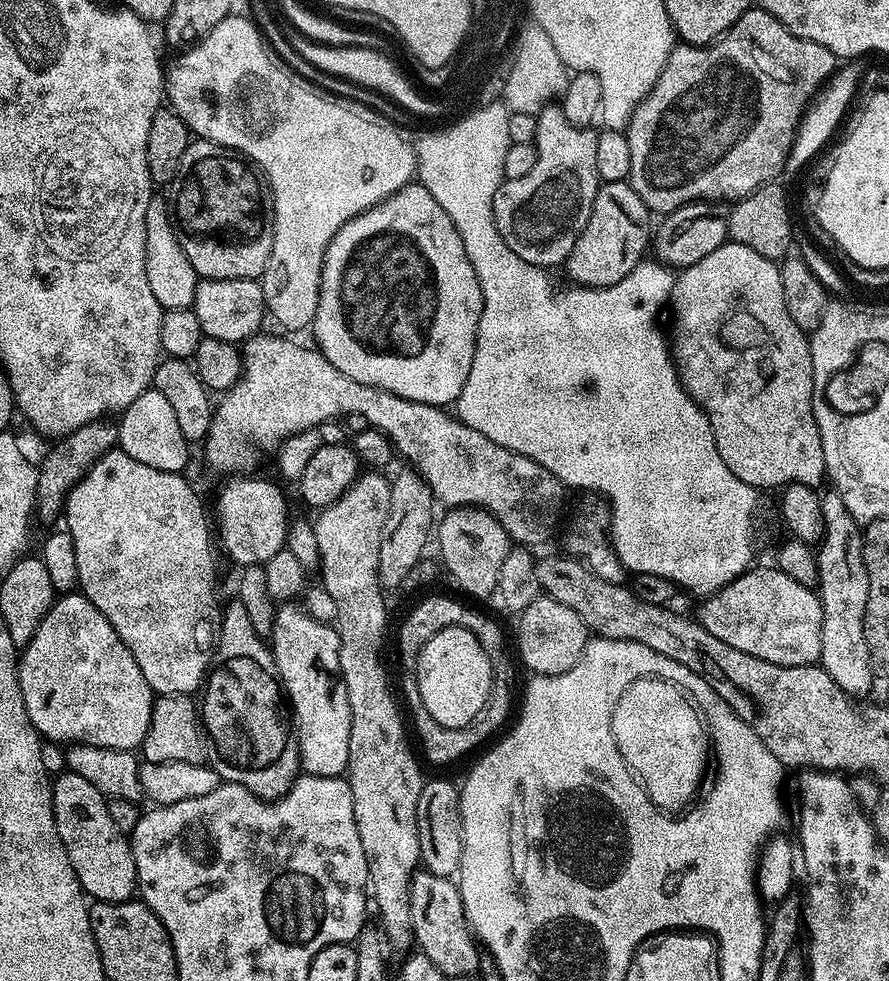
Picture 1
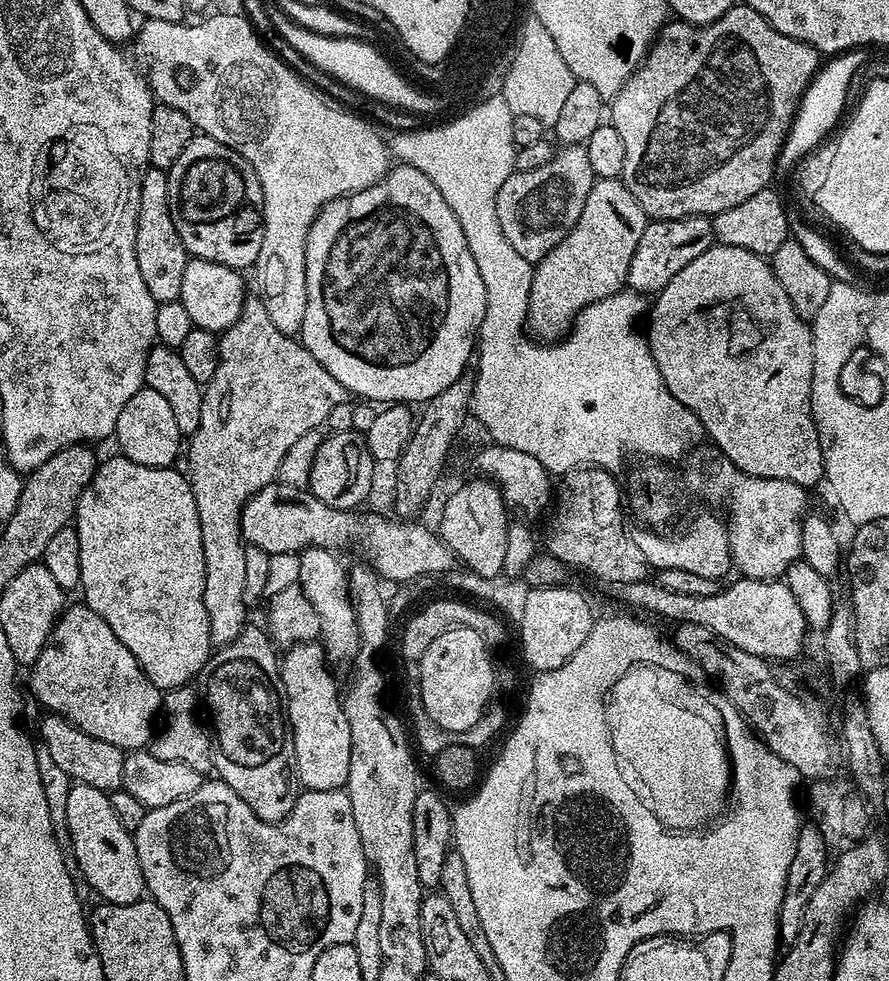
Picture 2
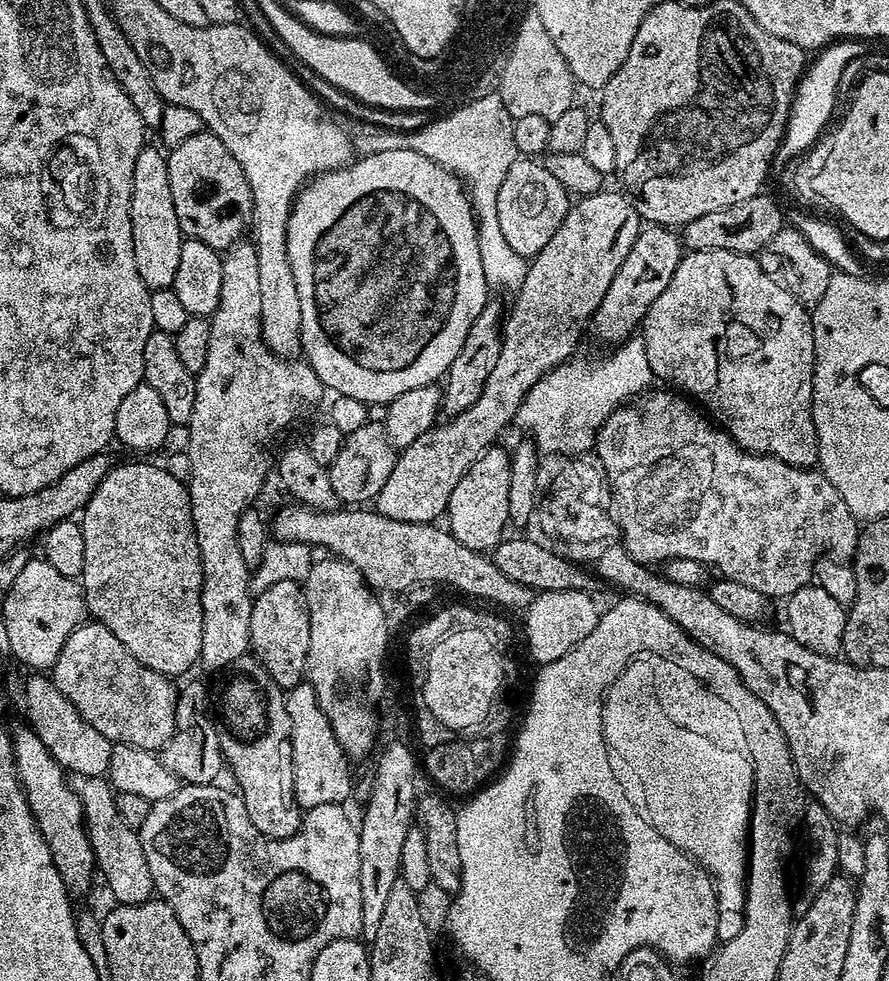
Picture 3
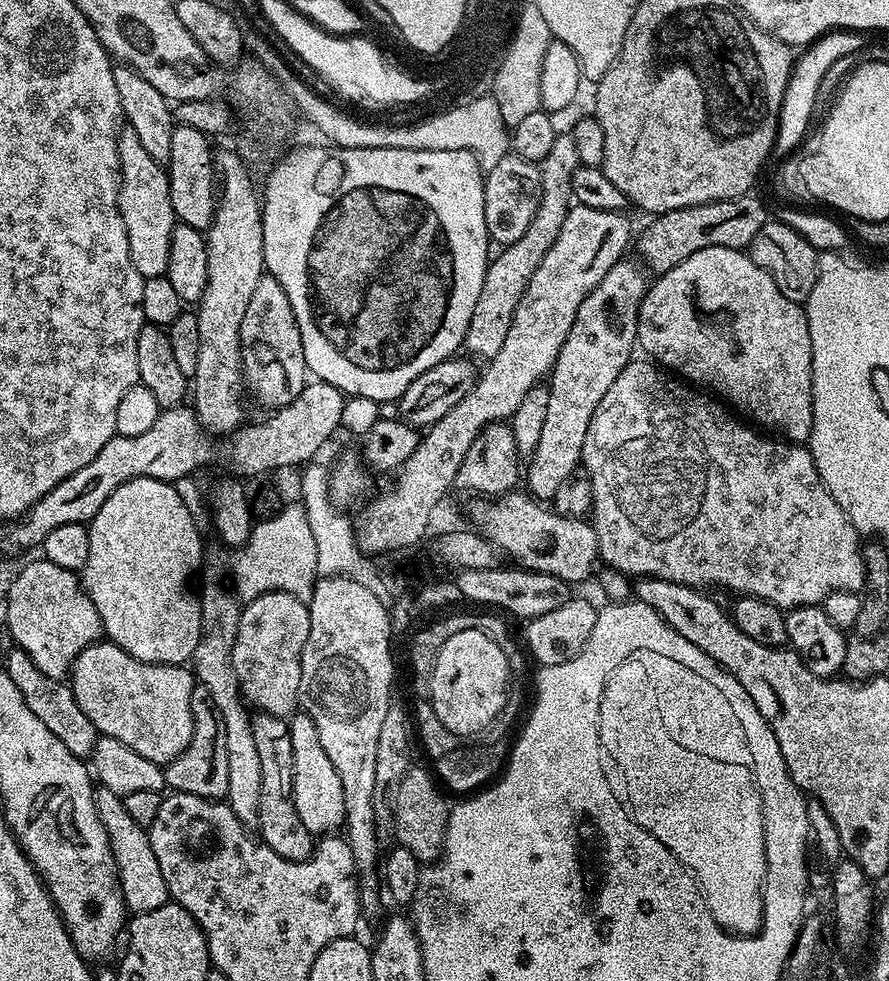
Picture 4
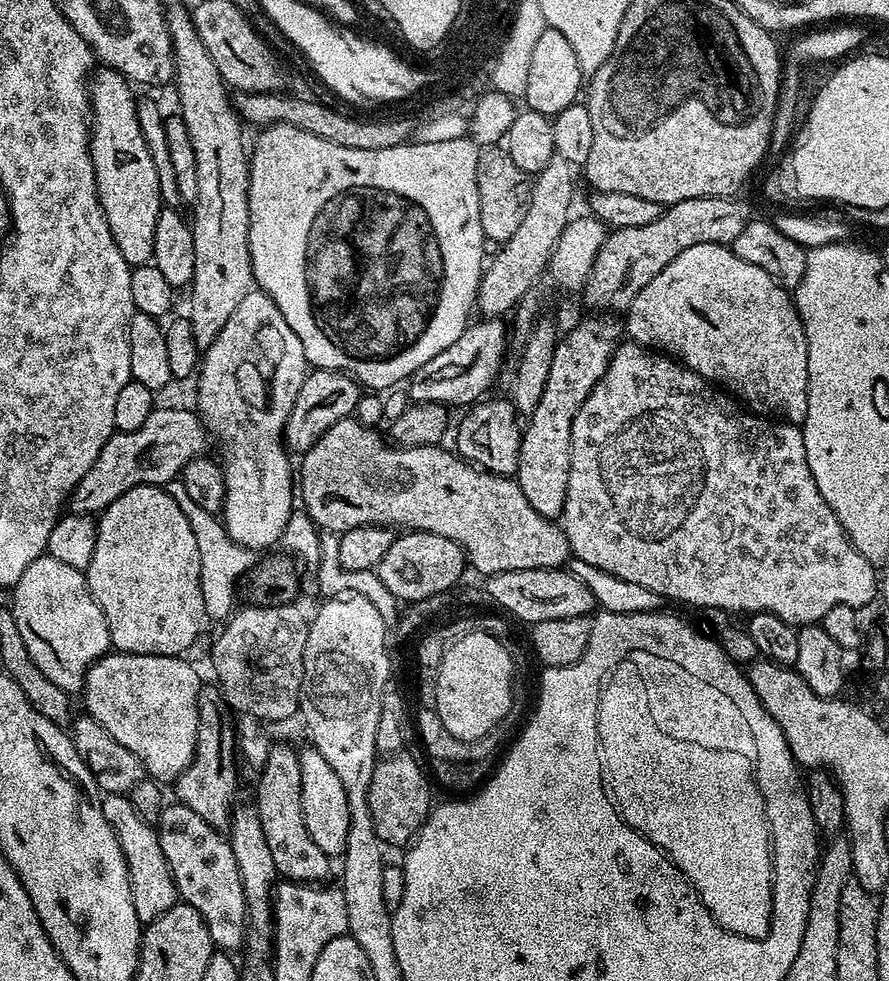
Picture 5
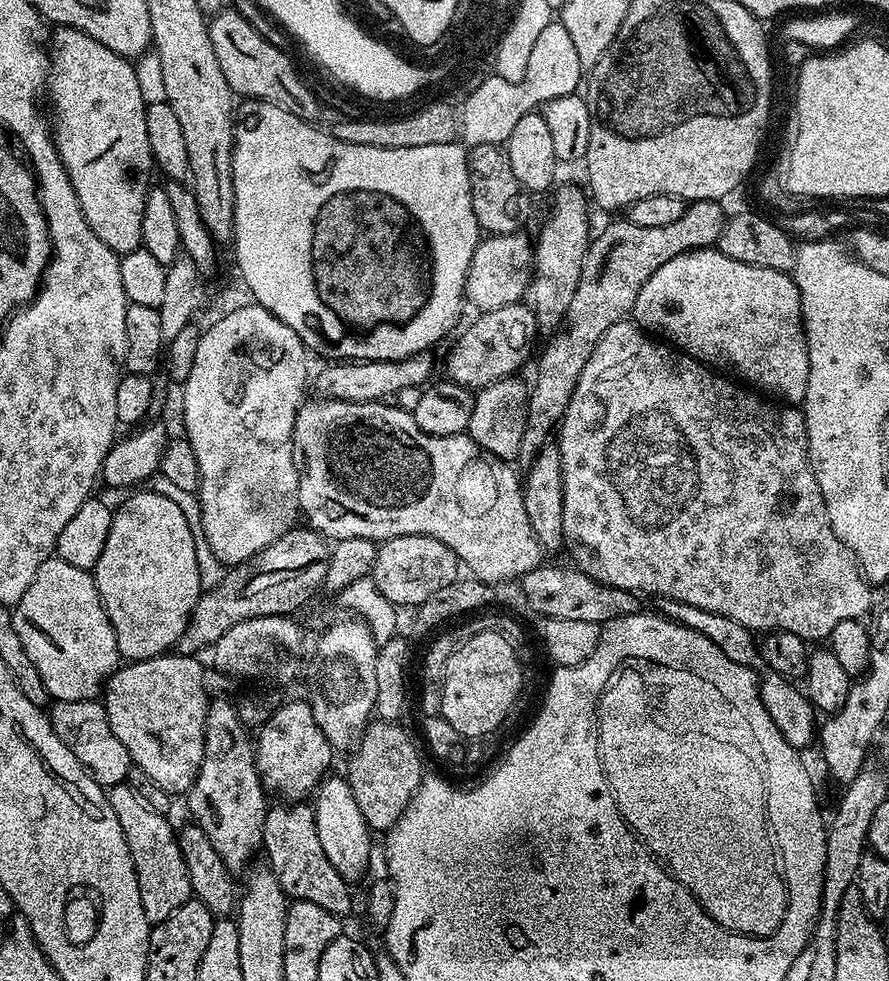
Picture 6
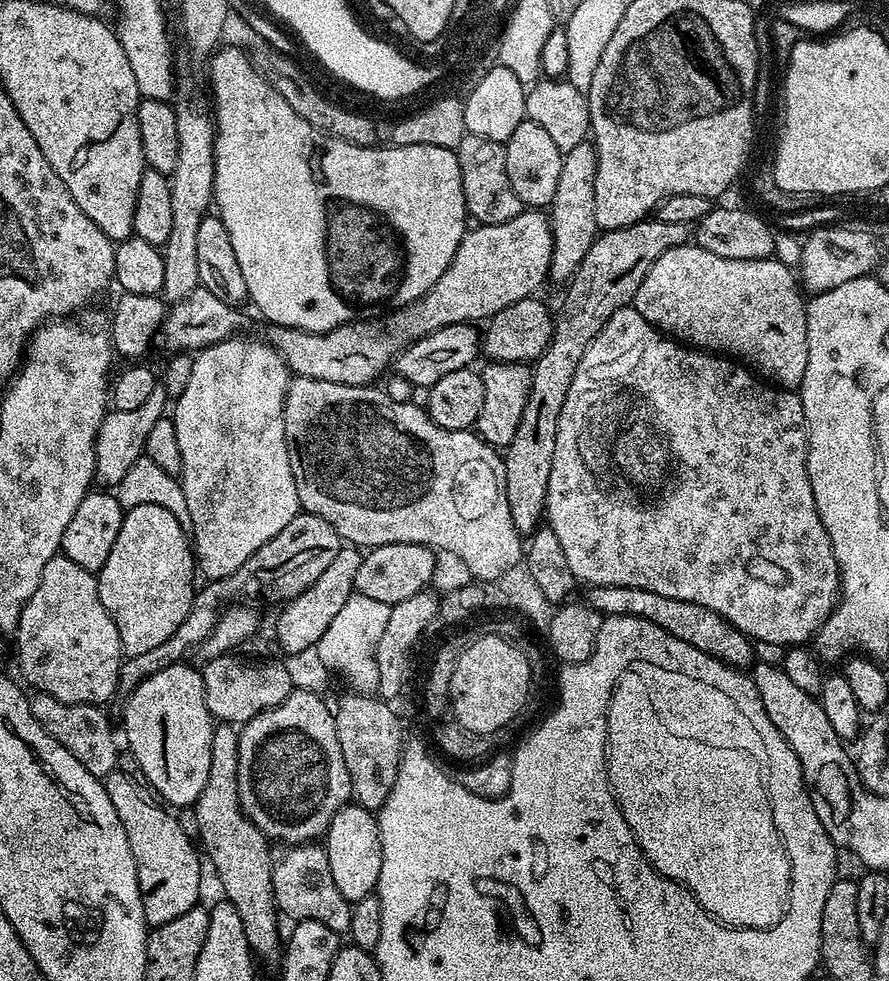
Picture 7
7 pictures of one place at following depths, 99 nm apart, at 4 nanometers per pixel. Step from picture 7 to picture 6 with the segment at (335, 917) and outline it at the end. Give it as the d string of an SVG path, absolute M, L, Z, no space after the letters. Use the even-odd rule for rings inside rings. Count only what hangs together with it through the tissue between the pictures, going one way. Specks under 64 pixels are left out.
M304 802L280 807L284 808L272 806L264 813L262 852L268 855L268 867L278 878L289 901L314 902L314 906L322 906L322 910L330 910L330 914L347 918L352 912L352 892L348 889L351 887L349 881L344 880L338 870L334 870L330 858L326 858L326 850L322 850L315 811Z

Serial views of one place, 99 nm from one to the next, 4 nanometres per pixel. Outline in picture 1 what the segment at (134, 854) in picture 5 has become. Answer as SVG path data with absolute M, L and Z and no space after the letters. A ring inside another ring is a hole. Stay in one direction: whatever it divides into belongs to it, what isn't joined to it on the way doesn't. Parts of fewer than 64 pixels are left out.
M67 770L61 771L60 777L52 780L52 809L54 810L54 822L58 826L58 838L62 838L62 846L66 846L66 854L70 858L70 866L74 866L74 874L78 882L84 887L85 893L93 901L114 902L121 904L123 900L133 899L137 895L136 867L134 866L134 854L129 837L114 826L110 819L108 800L86 778Z

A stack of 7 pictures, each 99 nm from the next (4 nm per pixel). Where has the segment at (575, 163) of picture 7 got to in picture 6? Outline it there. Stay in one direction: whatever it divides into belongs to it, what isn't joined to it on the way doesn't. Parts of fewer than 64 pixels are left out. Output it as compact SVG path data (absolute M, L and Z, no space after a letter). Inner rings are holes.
M564 184L558 188L552 200L552 213L540 228L540 241L537 239L534 244L532 274L523 299L534 314L537 329L544 334L555 332L566 318L566 310L570 310L570 302L574 299L574 290L578 290L578 278L582 278L582 262L590 243L590 204L585 189L576 184Z

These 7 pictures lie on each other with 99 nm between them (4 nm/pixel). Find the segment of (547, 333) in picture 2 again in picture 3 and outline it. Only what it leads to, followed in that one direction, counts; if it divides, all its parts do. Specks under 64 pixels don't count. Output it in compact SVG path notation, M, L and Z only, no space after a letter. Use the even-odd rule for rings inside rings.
M601 190L581 196L569 207L566 218L558 230L554 230L554 238L542 246L537 256L531 257L524 269L522 286L514 294L516 300L512 309L508 308L503 321L501 338L501 354L494 370L486 380L484 392L469 409L457 416L437 423L429 432L422 434L410 446L399 449L394 470L390 470L390 478L386 478L386 486L376 496L375 511L386 518L398 522L414 522L415 524L431 524L439 521L448 511L450 494L454 494L454 486L458 486L462 474L478 462L478 458L488 448L497 443L496 440L504 432L504 427L515 421L518 410L530 394L530 390L547 372L553 372L560 364L567 364L577 355L576 347L580 344L580 335L586 332L586 325L596 313L598 302L602 302L606 290L610 290L610 282L614 282L614 274L618 274L618 266L626 262L626 254L630 254L630 246L638 238L642 221L636 213L632 201L623 191L607 192Z

